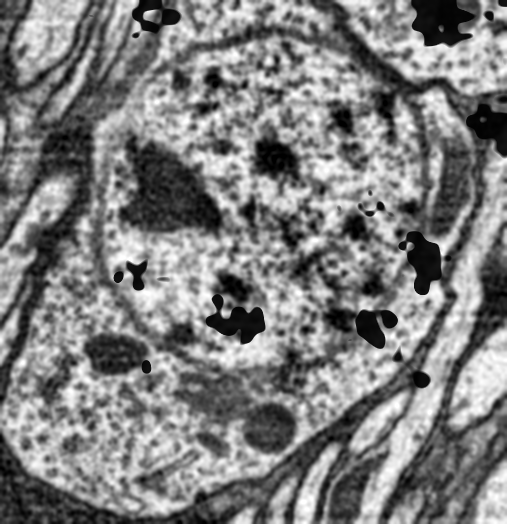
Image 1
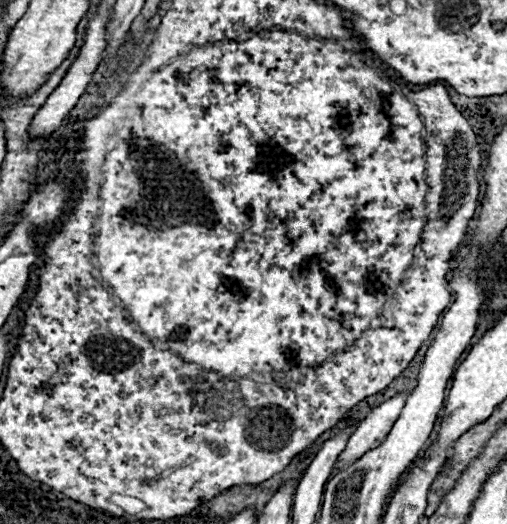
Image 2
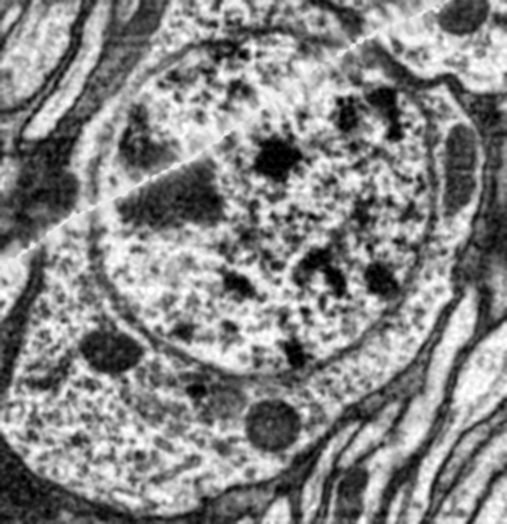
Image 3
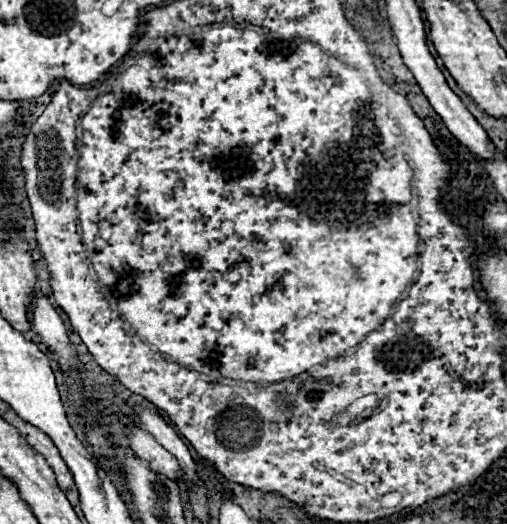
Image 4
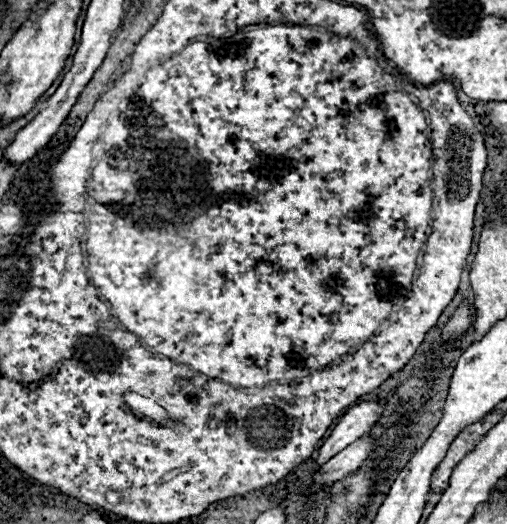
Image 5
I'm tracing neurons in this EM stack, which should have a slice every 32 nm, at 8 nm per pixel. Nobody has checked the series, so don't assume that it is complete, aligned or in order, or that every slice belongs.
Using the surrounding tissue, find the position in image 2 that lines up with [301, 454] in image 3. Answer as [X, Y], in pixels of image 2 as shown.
[297, 457]

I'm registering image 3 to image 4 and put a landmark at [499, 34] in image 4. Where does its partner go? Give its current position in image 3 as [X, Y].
[3, 37]

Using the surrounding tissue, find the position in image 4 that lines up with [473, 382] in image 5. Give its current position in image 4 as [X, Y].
[33, 382]

